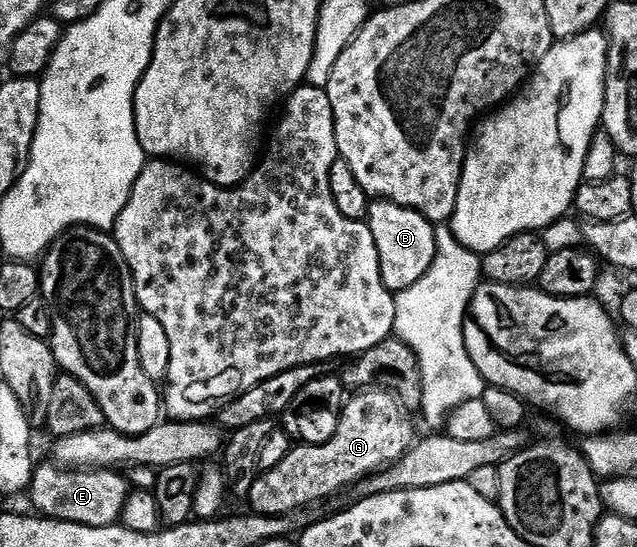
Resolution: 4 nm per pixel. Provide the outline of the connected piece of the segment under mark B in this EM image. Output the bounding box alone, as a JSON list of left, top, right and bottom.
[366,200,436,293]

